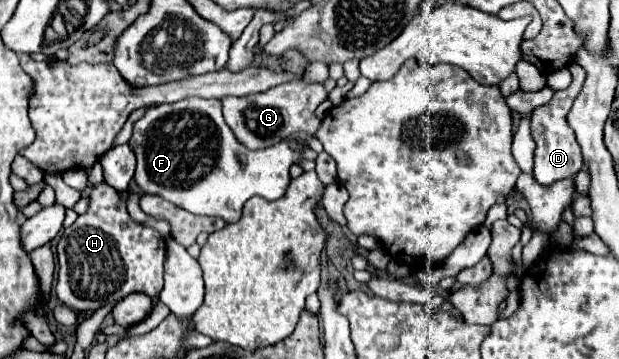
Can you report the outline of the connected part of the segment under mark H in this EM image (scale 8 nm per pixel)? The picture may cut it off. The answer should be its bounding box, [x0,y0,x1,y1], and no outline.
[55,183,165,311]

